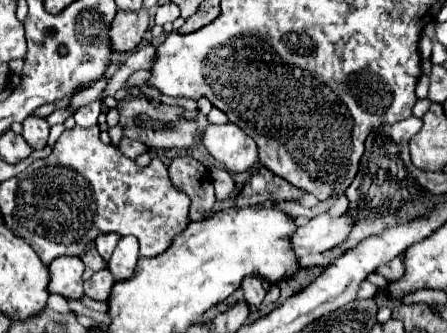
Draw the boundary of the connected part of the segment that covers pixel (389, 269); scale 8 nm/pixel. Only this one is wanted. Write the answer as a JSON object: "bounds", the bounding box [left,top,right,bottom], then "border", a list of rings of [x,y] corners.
{"bounds":[376,255,404,281],"border":[[[398,255],[390,263],[382,265],[376,273],[384,275],[388,281],[398,281],[398,277],[404,275],[403,255]]]}

